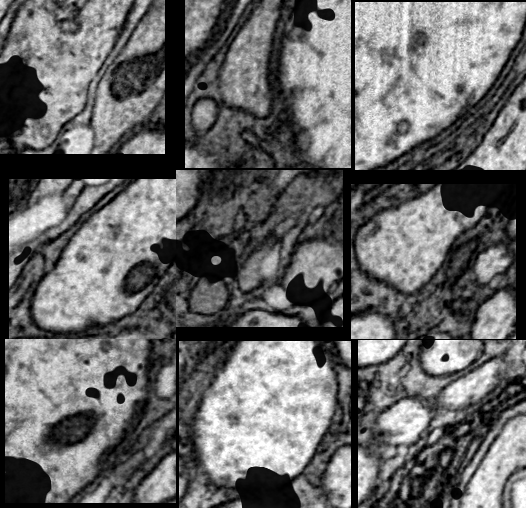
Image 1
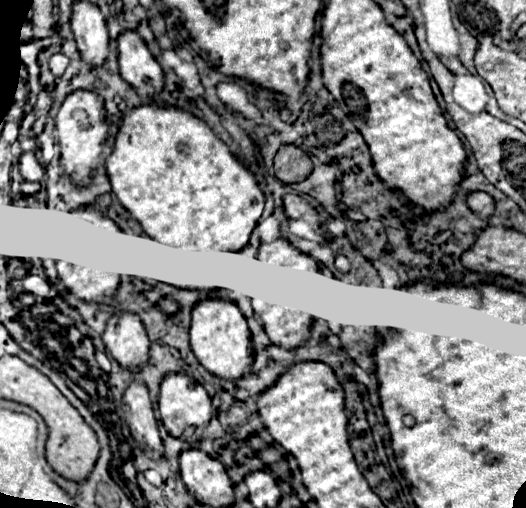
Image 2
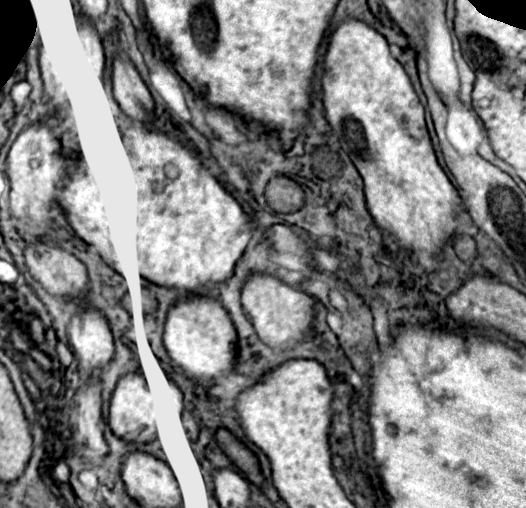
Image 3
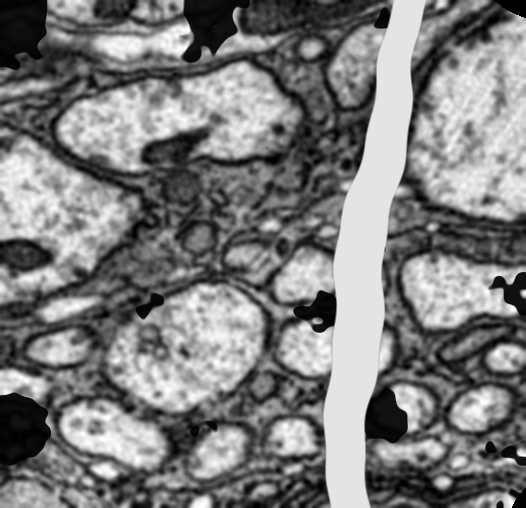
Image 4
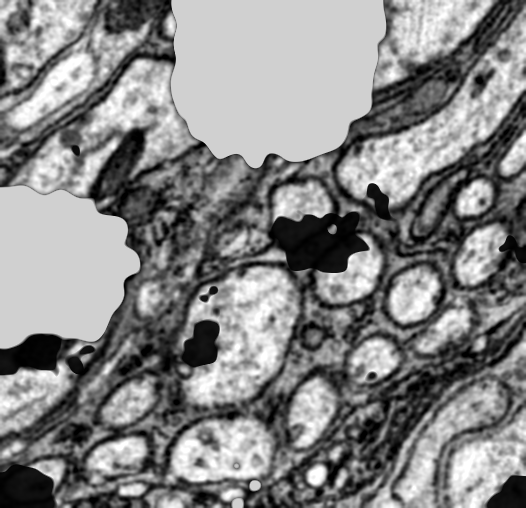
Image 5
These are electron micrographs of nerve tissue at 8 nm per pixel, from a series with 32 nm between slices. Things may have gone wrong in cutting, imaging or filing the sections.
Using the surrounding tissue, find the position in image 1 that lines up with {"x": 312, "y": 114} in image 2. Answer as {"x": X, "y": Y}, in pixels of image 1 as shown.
{"x": 170, "y": 312}

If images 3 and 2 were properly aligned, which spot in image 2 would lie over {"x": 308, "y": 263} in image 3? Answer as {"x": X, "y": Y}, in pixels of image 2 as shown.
{"x": 315, "y": 231}

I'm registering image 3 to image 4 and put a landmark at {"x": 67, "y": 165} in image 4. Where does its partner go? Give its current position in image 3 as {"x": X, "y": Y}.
{"x": 317, "y": 48}

